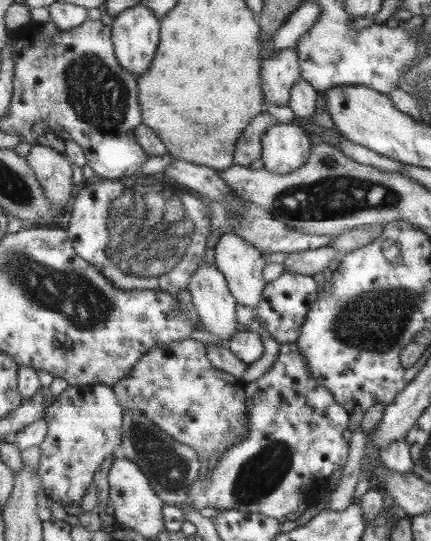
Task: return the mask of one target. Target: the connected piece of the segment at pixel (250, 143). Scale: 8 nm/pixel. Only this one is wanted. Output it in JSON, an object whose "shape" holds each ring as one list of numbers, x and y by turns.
{"shape":[[263,111,256,115,243,132,242,137,238,139,234,155,235,164,248,166,261,158,264,148,263,138,267,131,277,124,278,121,269,112]]}

